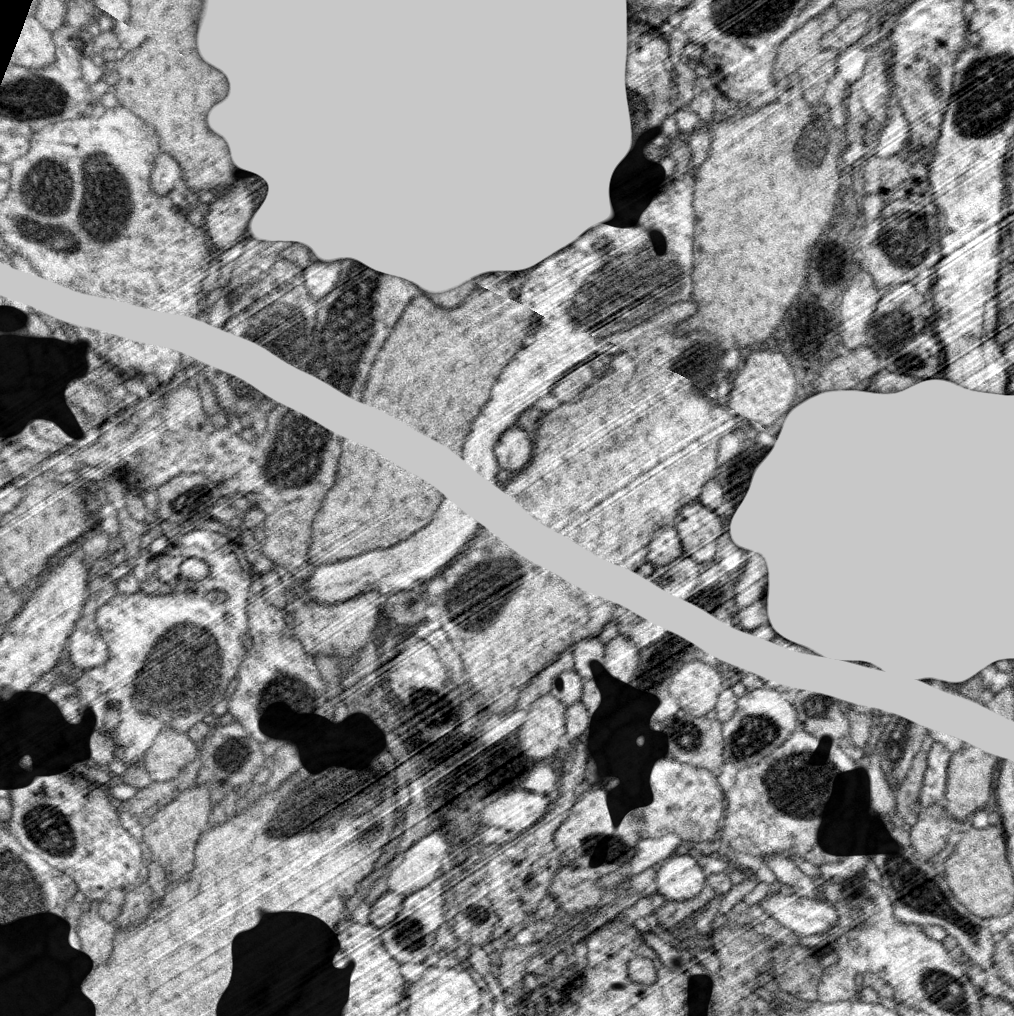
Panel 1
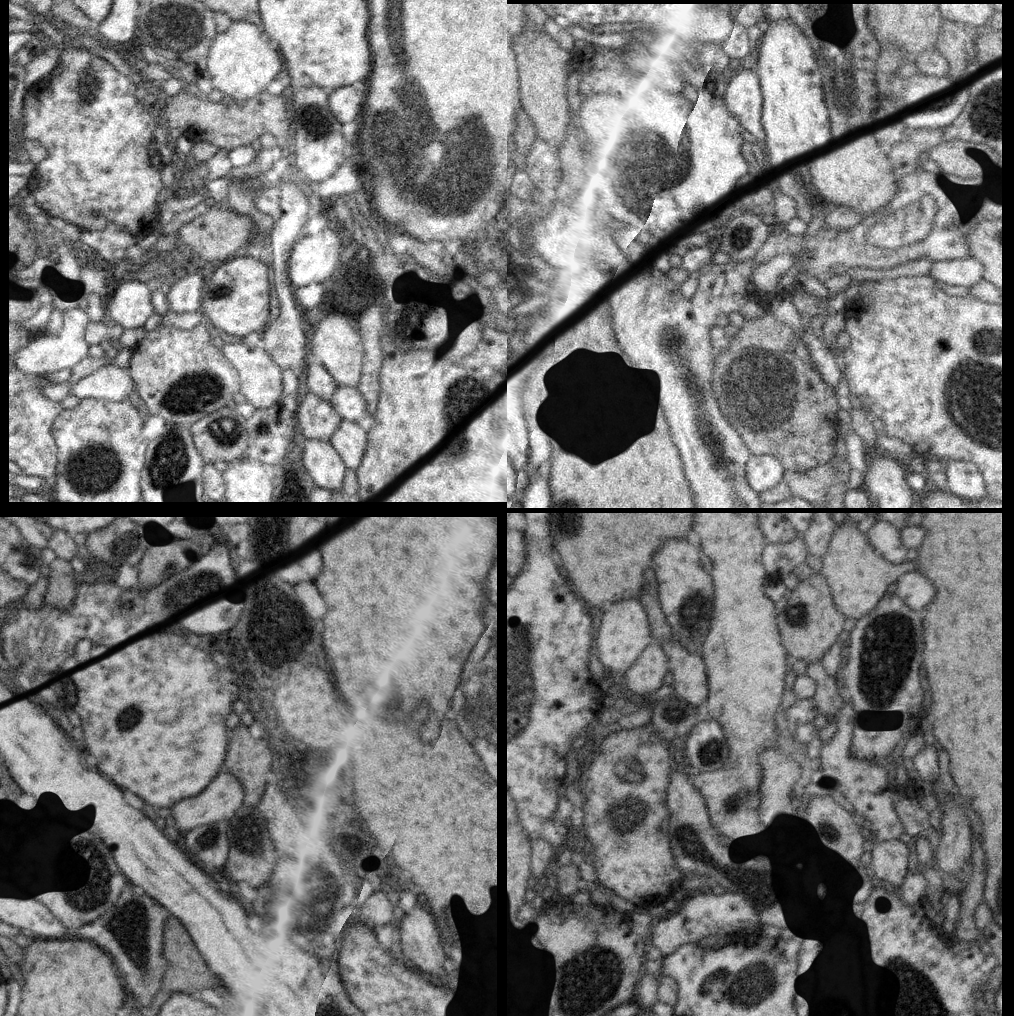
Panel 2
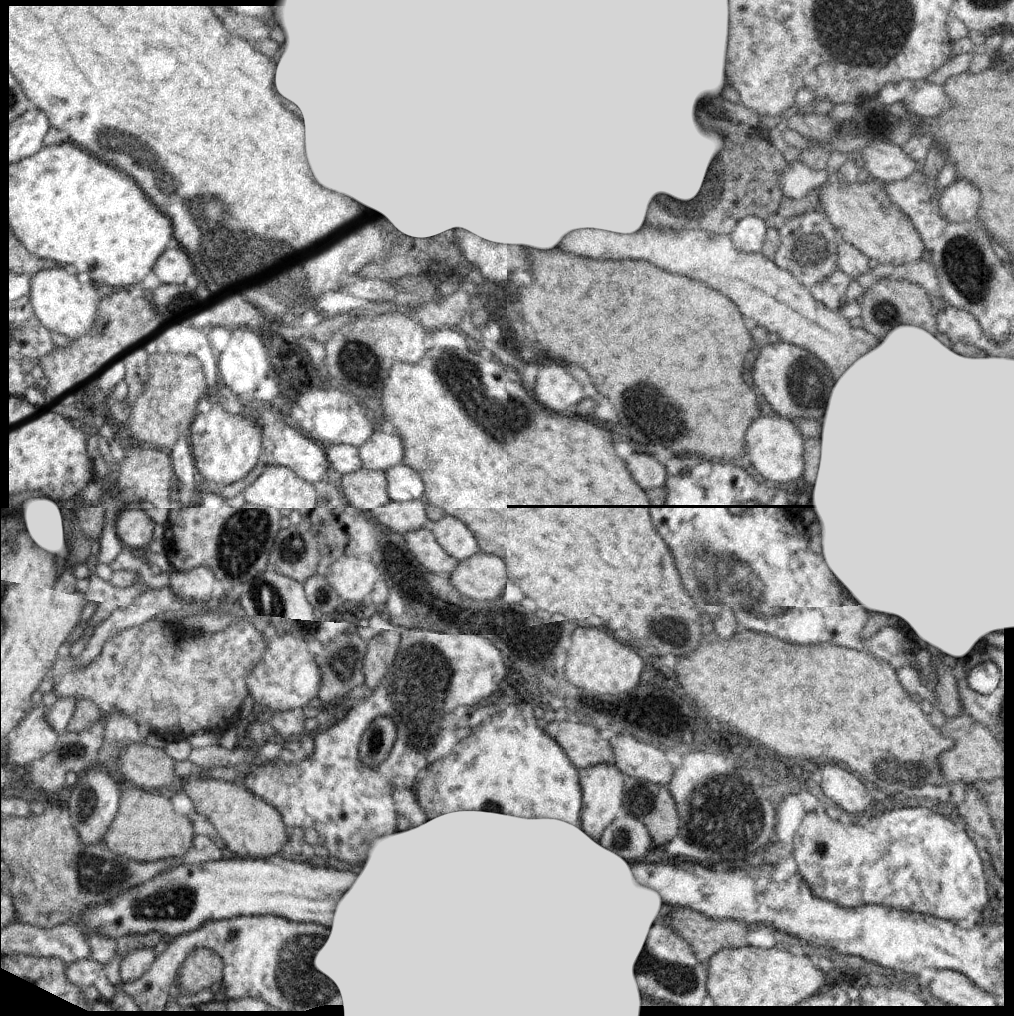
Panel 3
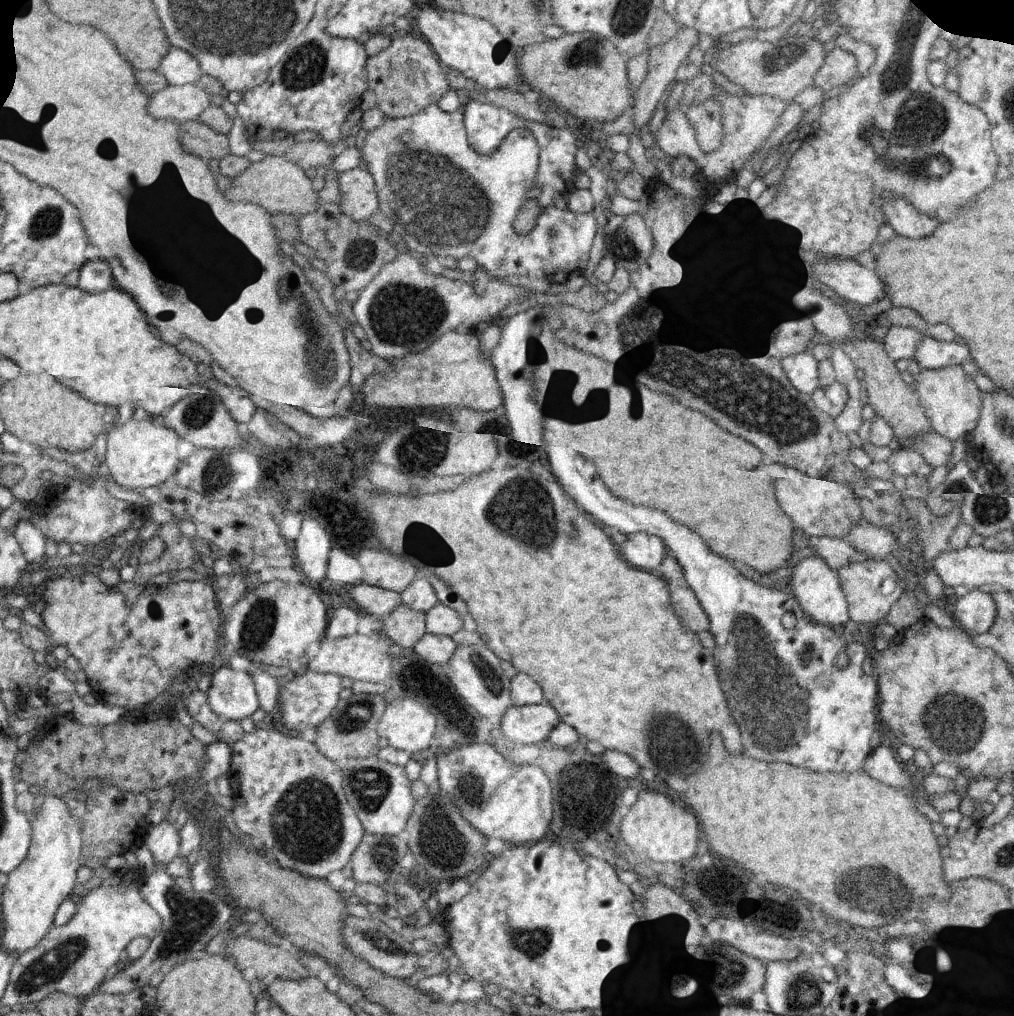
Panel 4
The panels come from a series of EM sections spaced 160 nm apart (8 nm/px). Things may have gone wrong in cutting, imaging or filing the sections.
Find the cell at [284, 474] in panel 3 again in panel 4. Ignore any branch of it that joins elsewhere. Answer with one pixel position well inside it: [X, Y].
[358, 656]

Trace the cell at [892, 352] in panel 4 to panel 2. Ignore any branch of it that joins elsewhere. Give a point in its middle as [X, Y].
[885, 538]

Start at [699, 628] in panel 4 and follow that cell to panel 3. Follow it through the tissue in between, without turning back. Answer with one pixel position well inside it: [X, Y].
[647, 471]

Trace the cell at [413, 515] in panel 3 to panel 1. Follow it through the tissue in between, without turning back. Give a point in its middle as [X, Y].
[620, 655]

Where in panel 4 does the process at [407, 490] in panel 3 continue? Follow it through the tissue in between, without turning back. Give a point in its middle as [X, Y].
[442, 618]

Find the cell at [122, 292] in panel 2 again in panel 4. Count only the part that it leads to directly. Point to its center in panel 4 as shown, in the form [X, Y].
[233, 695]

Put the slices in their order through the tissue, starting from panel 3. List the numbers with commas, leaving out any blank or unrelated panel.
3, 2, 1, 4

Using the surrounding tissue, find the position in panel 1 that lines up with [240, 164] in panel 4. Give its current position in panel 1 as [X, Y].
[155, 888]

